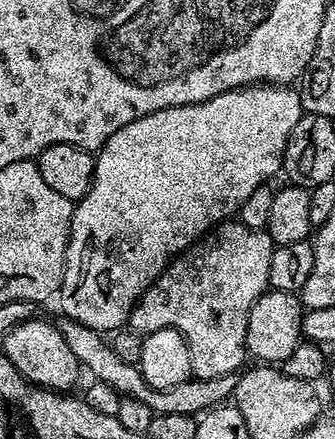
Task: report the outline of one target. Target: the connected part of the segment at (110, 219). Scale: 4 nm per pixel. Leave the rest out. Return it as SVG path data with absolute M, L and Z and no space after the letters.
M257 84L242 86L239 90L227 90L224 94L198 104L186 104L159 110L150 116L142 116L126 124L126 128L118 128L118 132L114 132L114 136L110 136L104 147L95 155L96 167L90 188L86 196L82 196L79 202L75 203L72 211L70 236L64 257L64 279L58 291L60 306L64 309L63 317L73 318L78 324L86 324L86 328L91 330L115 332L121 329L132 315L136 302L155 284L157 276L163 270L168 269L168 263L177 254L187 250L192 243L200 241L213 226L218 226L221 222L239 215L242 204L246 204L246 200L254 196L257 188L271 183L271 178L281 173L286 144L290 140L290 132L294 124L298 124L301 113L300 96L295 89L292 90L284 84Z

